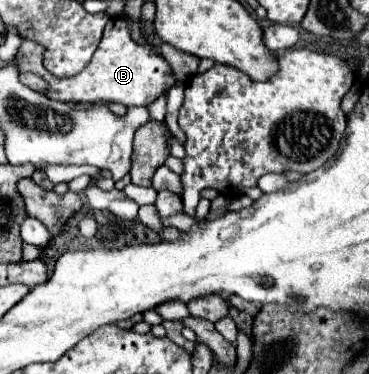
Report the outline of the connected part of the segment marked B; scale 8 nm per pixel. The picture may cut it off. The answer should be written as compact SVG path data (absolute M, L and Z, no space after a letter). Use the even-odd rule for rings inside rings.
M112 17L104 29L104 37L100 41L100 47L96 49L92 61L74 77L54 77L48 73L42 65L42 53L44 47L36 45L34 41L22 39L22 45L16 55L16 63L20 71L30 71L40 75L48 81L50 91L48 97L64 103L122 103L126 107L146 107L154 103L158 97L166 95L170 87L174 87L176 77L170 69L170 65L164 61L162 55L158 55L148 43L136 43L130 35L130 25L124 17Z

